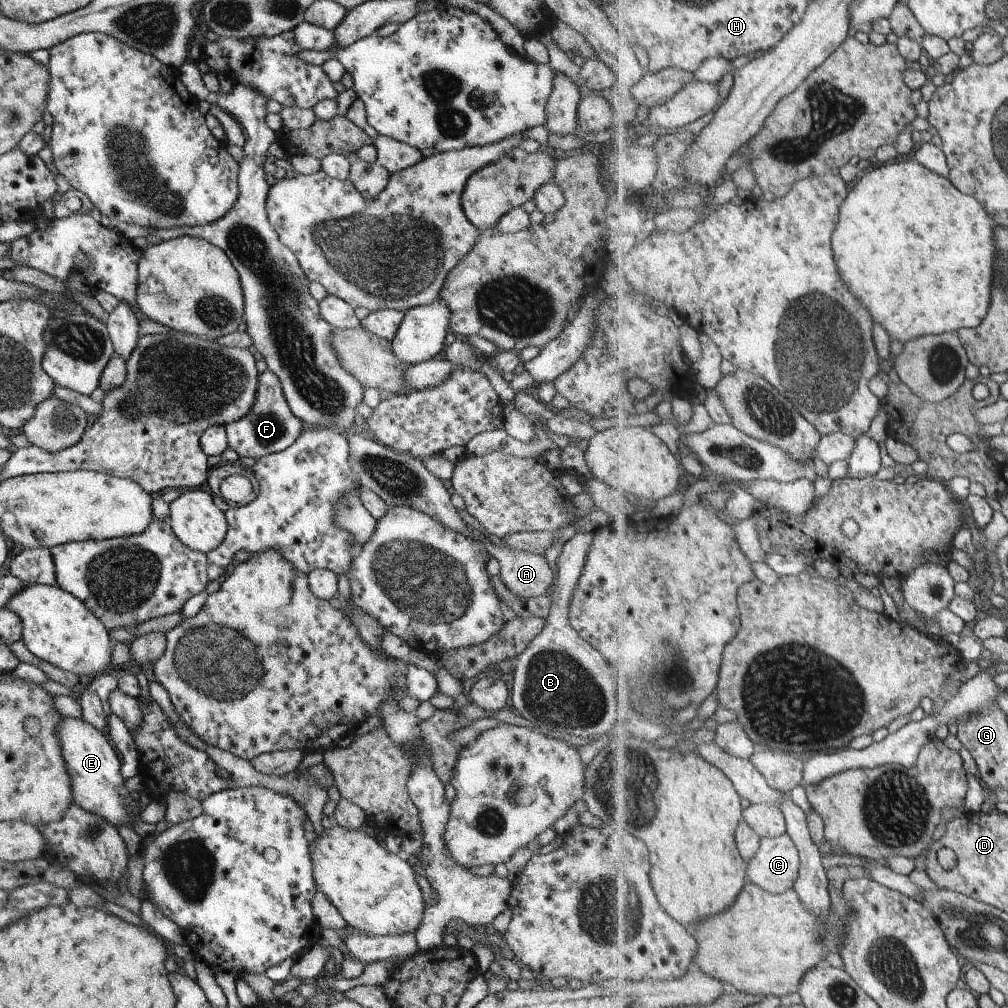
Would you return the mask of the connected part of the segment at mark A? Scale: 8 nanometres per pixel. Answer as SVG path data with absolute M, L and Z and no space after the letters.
M485 544L488 557L499 563L499 574L504 586L519 598L536 598L546 594L553 574L542 555L507 546Z

